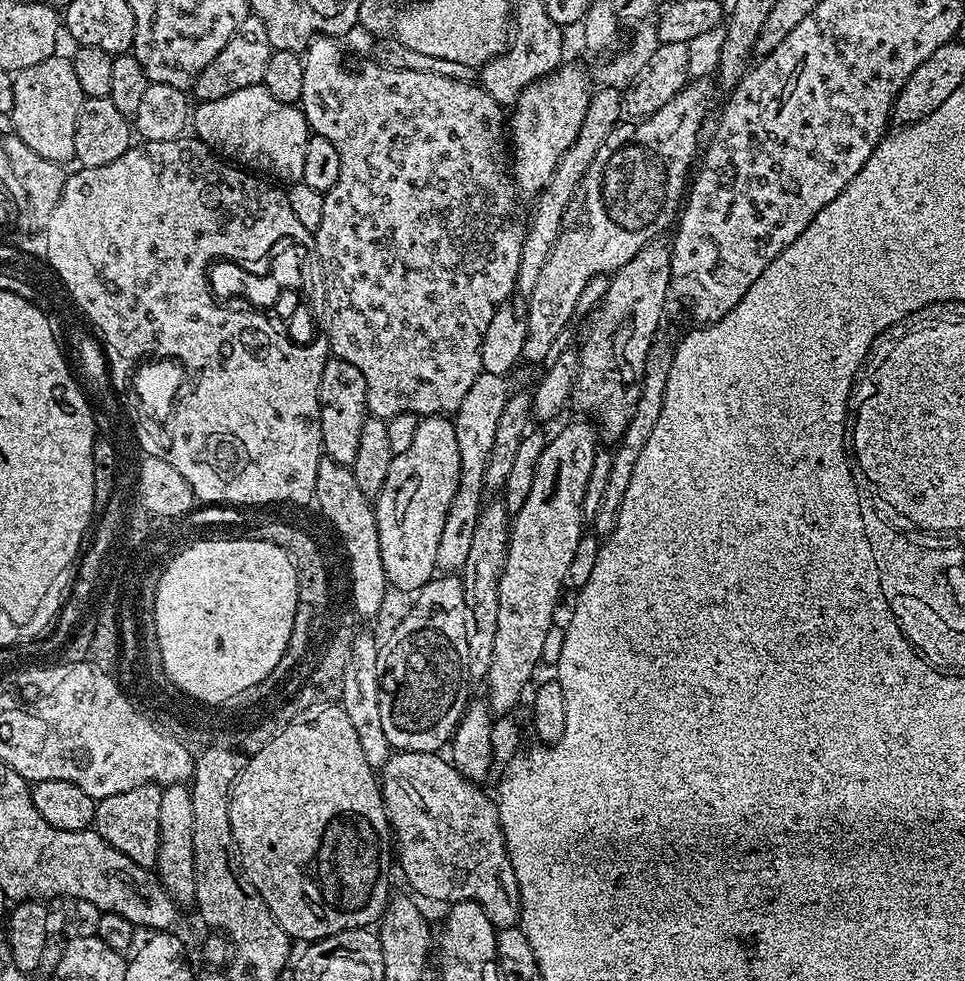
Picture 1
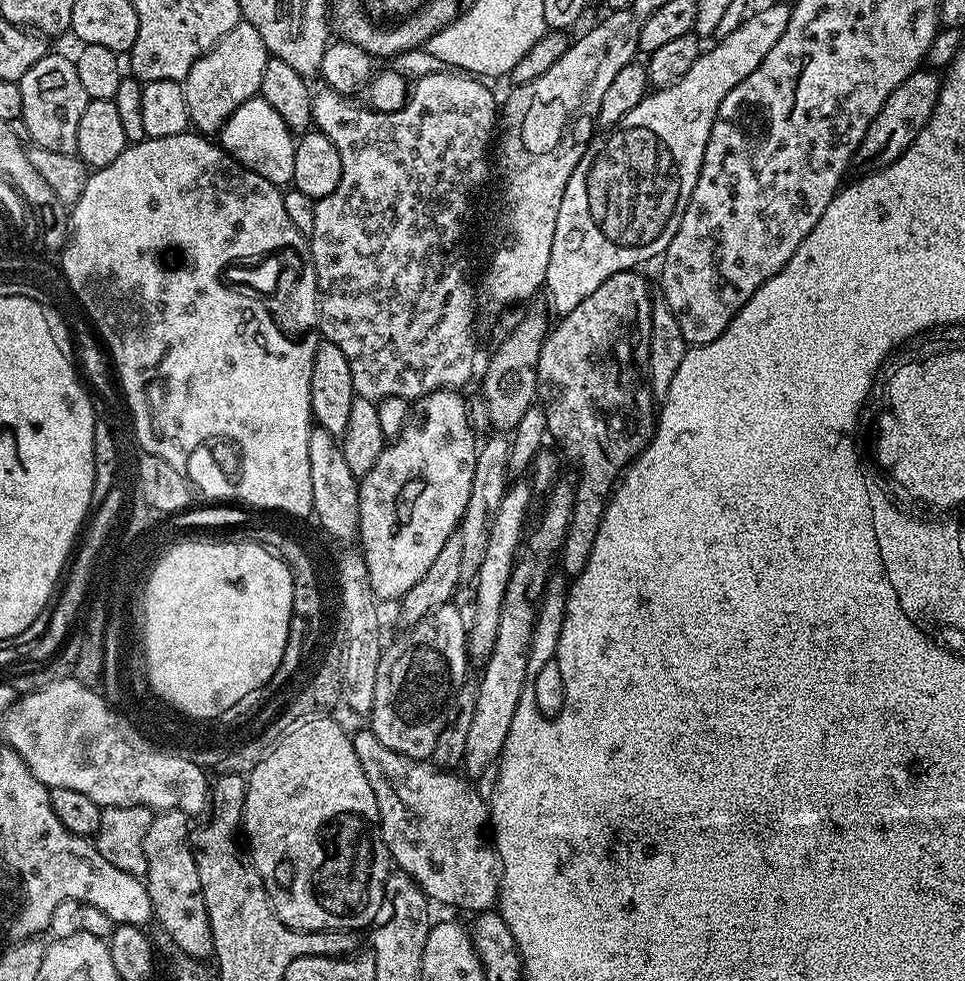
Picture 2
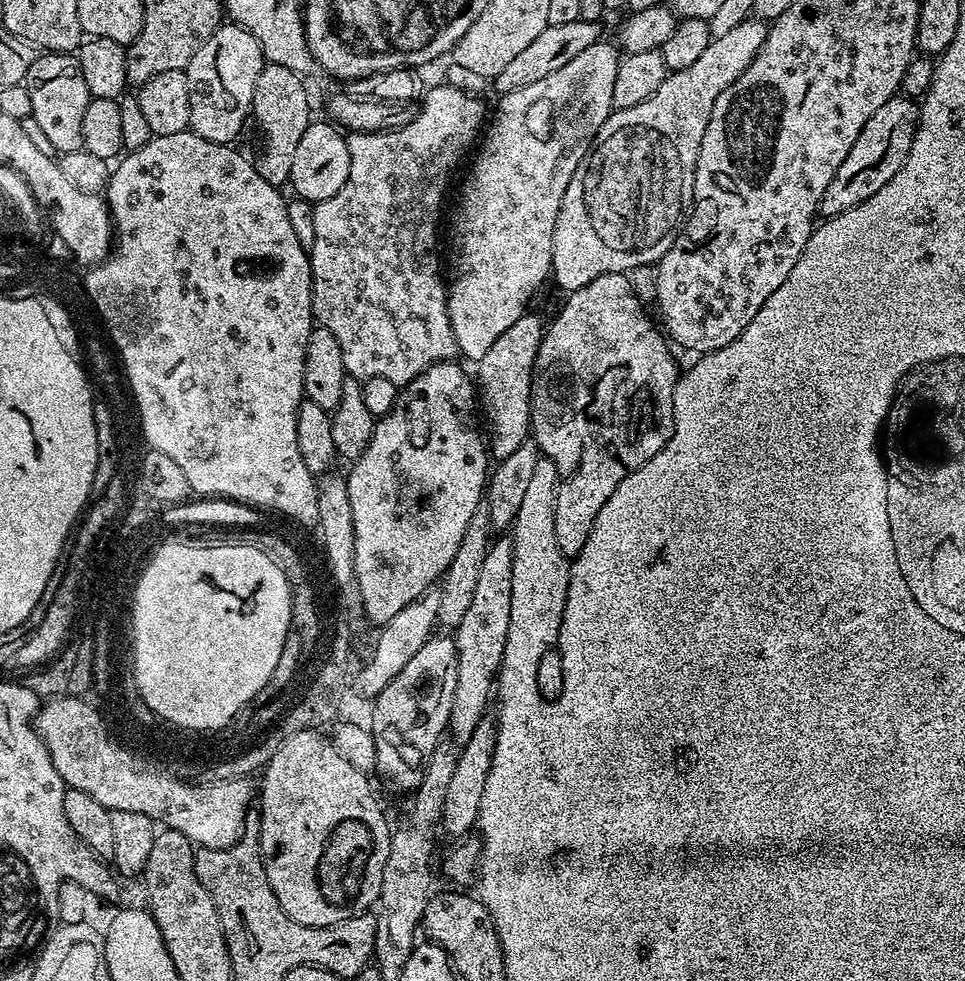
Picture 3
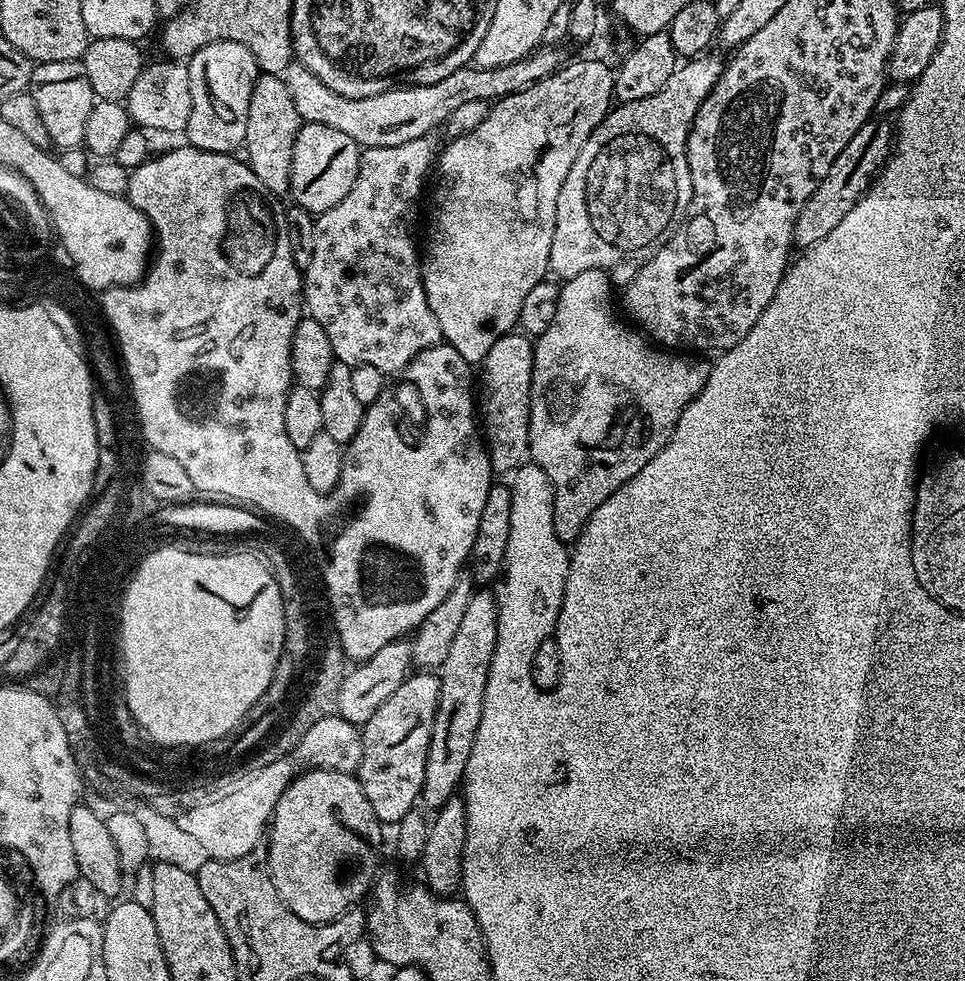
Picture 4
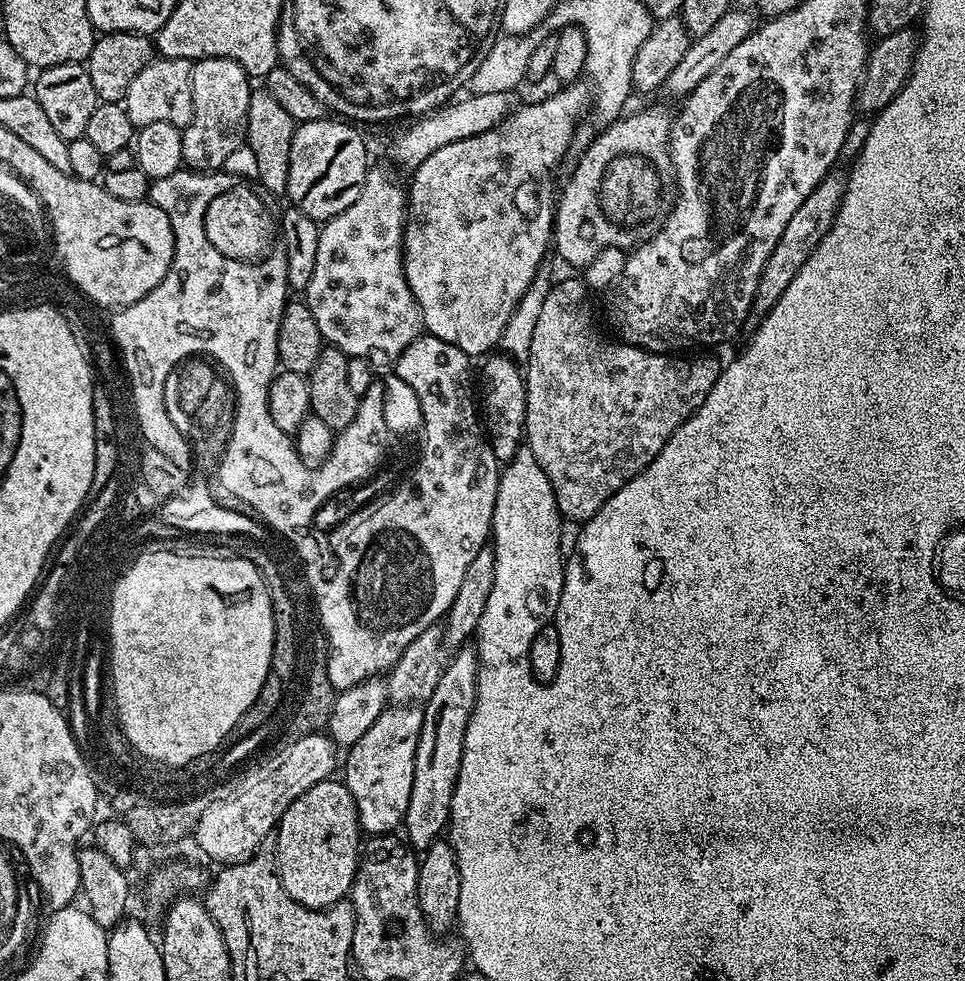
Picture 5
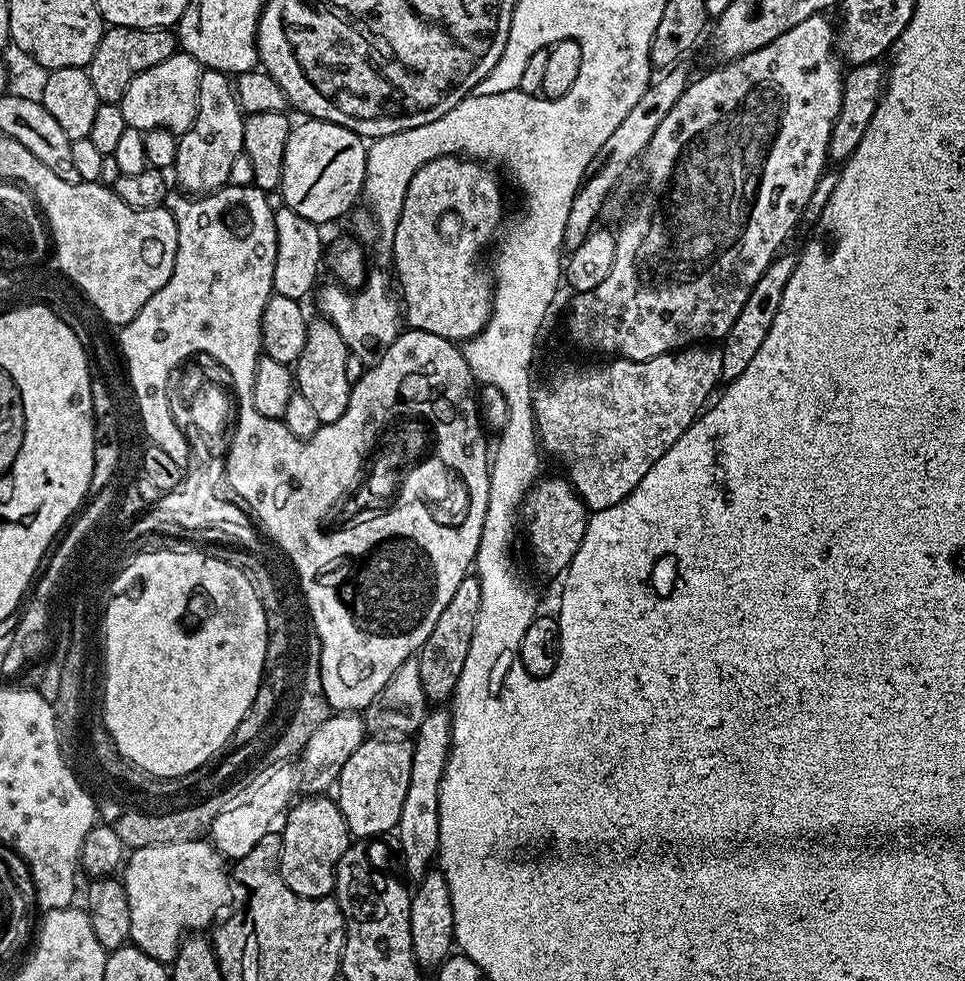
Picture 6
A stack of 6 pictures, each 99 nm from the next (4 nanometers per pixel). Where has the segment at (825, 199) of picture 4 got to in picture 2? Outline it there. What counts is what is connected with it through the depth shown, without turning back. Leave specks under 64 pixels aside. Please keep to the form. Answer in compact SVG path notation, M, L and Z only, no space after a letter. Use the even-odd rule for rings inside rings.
M917 70L910 74L910 78L906 78L906 82L902 82L902 86L898 86L894 94L886 98L886 102L882 102L882 110L878 110L878 114L870 122L860 148L856 151L855 167L864 168L860 170L890 167L916 141L918 134L932 117L932 111L940 97L941 83L941 73L936 70Z

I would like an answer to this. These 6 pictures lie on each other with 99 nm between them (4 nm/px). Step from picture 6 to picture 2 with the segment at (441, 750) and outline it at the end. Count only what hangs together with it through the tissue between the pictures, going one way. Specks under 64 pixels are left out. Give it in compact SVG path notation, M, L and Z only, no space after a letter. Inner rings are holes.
M513 479L494 518L494 526L490 529L490 538L486 545L486 558L482 558L482 566L478 566L478 574L474 581L476 601L472 604L472 616L470 612L470 619L467 621L468 654L473 661L488 661L494 650L494 642L498 639L498 622L502 618L502 606L506 598L506 586L510 582L512 572L516 569L516 561L522 552L522 541L526 536L524 523L528 520L532 499L534 499L534 493L531 479Z

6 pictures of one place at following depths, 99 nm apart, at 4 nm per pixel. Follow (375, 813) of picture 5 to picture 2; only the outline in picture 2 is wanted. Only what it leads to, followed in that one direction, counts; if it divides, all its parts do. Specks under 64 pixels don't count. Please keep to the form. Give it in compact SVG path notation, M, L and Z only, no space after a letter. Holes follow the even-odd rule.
M449 602L436 608L430 614L426 614L426 618L422 618L416 624L411 625L407 629L405 636L400 636L392 645L383 649L380 661L378 662L378 678L374 682L374 706L370 713L370 727L372 733L378 738L378 742L382 742L382 746L386 746L390 750L394 750L398 754L408 756L412 760L428 760L432 755L434 746L438 742L438 734L442 734L442 726L446 726L448 715L452 709L452 703L456 700L456 695L460 693L460 687L466 682L464 676L468 672L468 664L470 665L470 657L468 654L468 626L466 616L455 608L455 603Z

